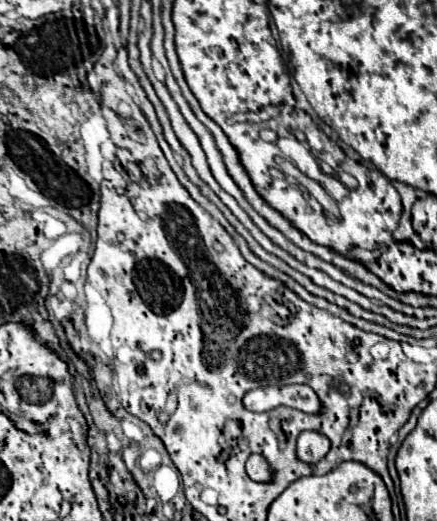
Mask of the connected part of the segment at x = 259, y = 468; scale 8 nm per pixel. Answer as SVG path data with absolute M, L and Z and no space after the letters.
M250 455L246 461L245 470L252 480L259 481L259 483L271 481L271 477L273 477L273 471L267 465L267 459L263 459L263 455Z

